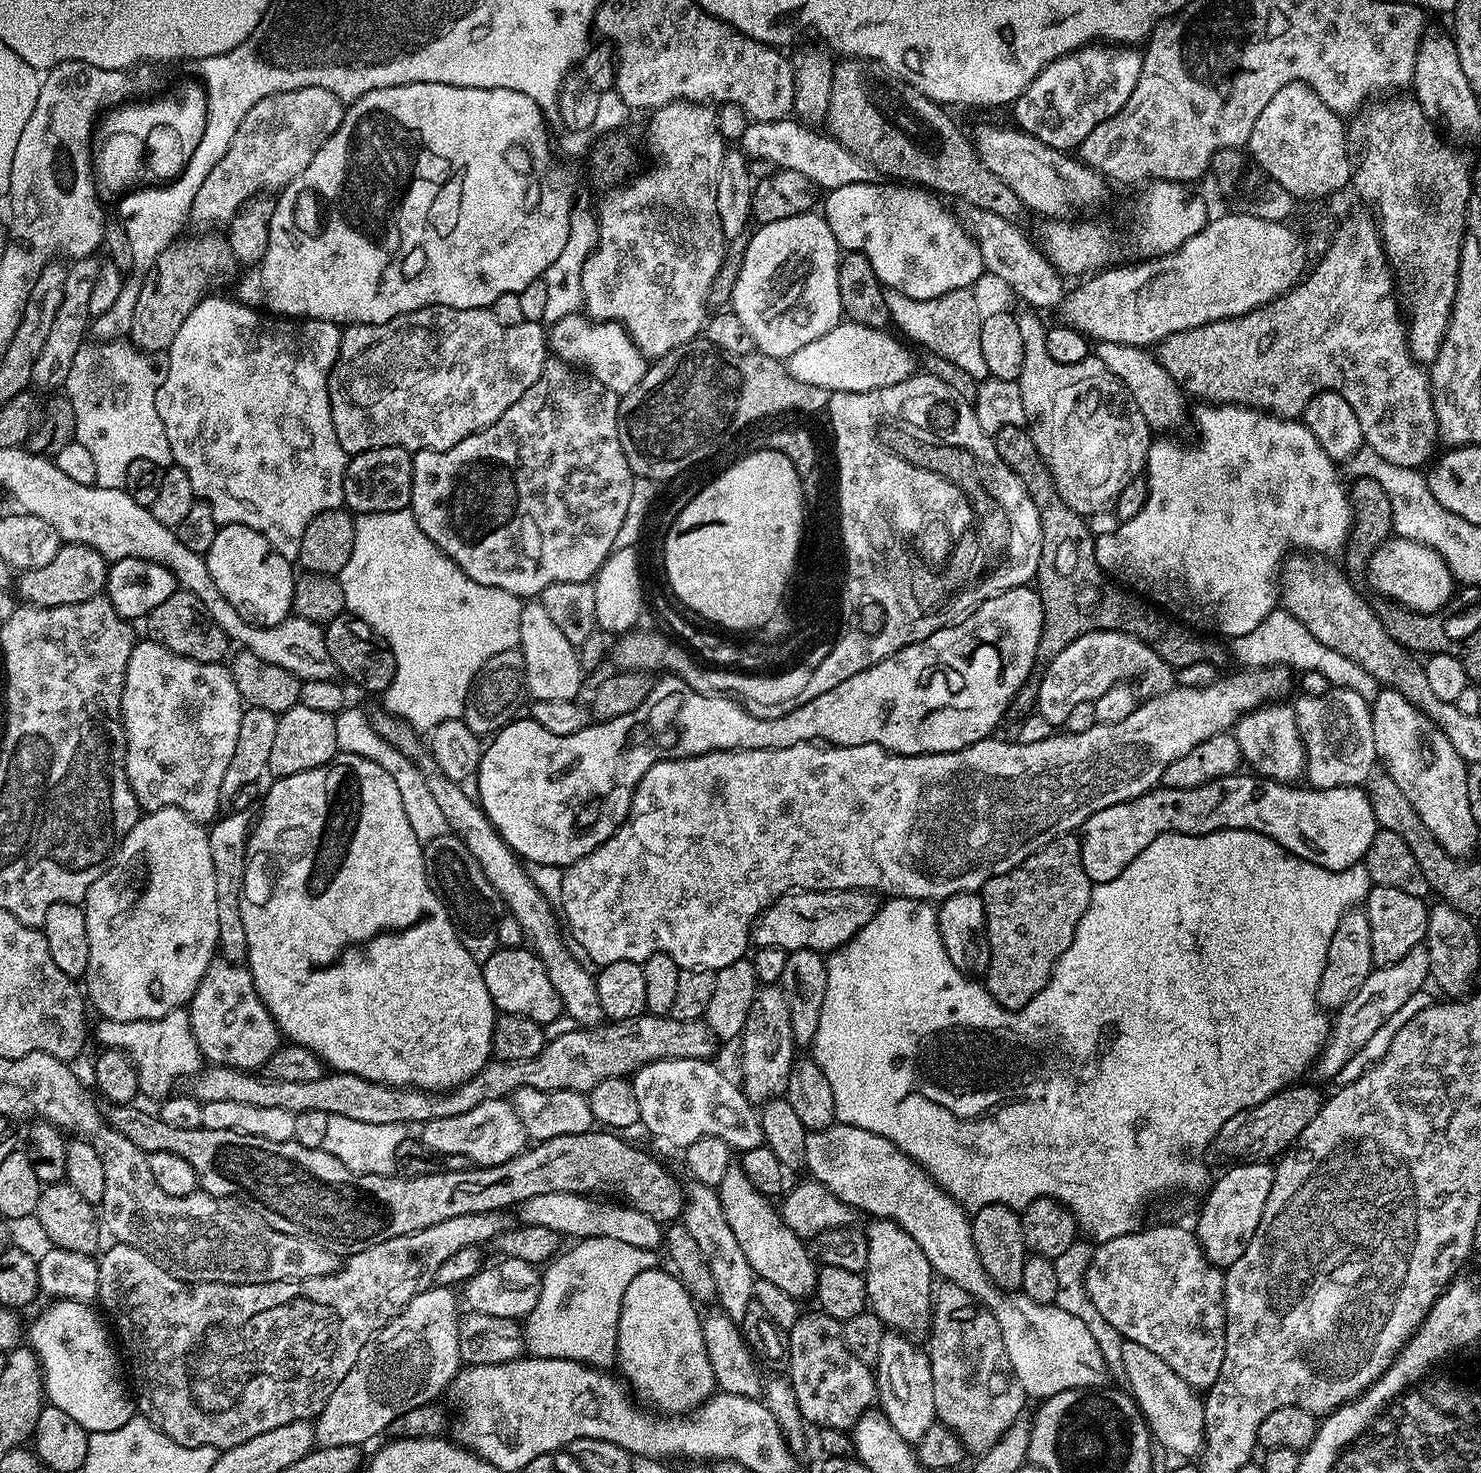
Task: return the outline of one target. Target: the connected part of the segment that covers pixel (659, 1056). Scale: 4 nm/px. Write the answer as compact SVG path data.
M645 1014L642 1016L636 1016L633 1020L617 1020L615 1022L608 1022L603 1025L604 1032L596 1032L600 1030L576 1030L580 1032L564 1032L561 1036L556 1036L547 1041L544 1045L544 1049L538 1054L534 1054L534 1058L526 1058L525 1060L498 1060L491 1059L488 1064L482 1069L478 1070L478 1074L474 1074L474 1078L470 1078L466 1082L462 1082L456 1088L451 1088L448 1092L424 1092L421 1088L395 1088L389 1084L379 1084L378 1082L370 1082L366 1078L358 1078L354 1074L346 1074L345 1072L329 1071L322 1078L318 1078L318 1082L282 1082L281 1080L270 1080L267 1075L253 1074L251 1071L243 1068L221 1068L219 1066L204 1066L195 1076L191 1077L190 1095L195 1100L200 1101L201 1104L206 1102L238 1102L245 1106L266 1106L267 1109L273 1110L290 1110L291 1112L305 1112L306 1110L322 1110L327 1116L341 1116L342 1118L355 1118L358 1122L374 1122L374 1126L386 1126L387 1124L402 1124L405 1126L411 1125L411 1120L416 1123L416 1126L423 1126L428 1120L434 1118L450 1118L454 1114L466 1114L466 1110L474 1110L474 1106L482 1106L482 1102L494 1102L495 1100L503 1100L511 1097L513 1092L522 1090L523 1088L533 1088L534 1090L546 1090L547 1092L553 1092L554 1090L570 1090L571 1092L583 1092L587 1093L594 1086L598 1086L598 1082L606 1082L606 1078L618 1078L619 1076L628 1078L635 1073L637 1068L641 1068L644 1064L649 1064L655 1060L673 1060L674 1058L694 1058L695 1060L712 1060L715 1057L716 1047L718 1047L718 1041L716 1035L710 1030L710 1026L705 1024L703 1019L699 1020L679 1020L673 1016L654 1016L651 1014Z

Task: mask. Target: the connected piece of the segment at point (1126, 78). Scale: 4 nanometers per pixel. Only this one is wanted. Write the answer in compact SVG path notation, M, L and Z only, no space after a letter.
M1093 42L1076 52L1047 64L1015 101L1015 127L1061 150L1079 149L1081 142L1102 122L1106 122L1134 94L1143 55L1132 46L1109 46Z

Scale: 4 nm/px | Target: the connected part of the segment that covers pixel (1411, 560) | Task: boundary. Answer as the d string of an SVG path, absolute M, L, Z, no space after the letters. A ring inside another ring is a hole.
M1398 535L1384 541L1368 560L1366 577L1372 588L1385 600L1411 611L1434 613L1444 607L1454 593L1454 577L1446 562L1430 546L1412 542Z

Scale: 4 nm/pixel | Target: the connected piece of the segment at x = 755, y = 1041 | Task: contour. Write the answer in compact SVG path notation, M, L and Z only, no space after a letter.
M768 986L757 991L756 1001L750 1006L750 1014L746 1014L746 1026L739 1037L739 1044L739 1079L748 1101L753 1106L760 1106L765 1100L783 1097L788 1090L788 1079L794 1063L794 1041L790 1026L790 1006L779 987Z

